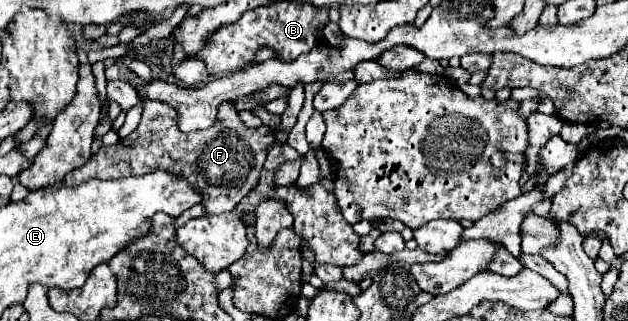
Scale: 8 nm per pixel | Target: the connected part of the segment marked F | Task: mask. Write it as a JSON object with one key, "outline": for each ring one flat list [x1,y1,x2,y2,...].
{"outline":[[145,102,143,118,137,130,113,146,101,148,97,154,89,158,85,166,69,172,65,176,65,186,77,186,91,178,111,180,111,178,123,178,123,176,149,174,155,170,171,170,183,176,185,180,189,180,189,184,195,186,197,192,201,192,203,206,207,208,209,214,223,214,223,212,235,210,235,206,257,186,267,150,273,146,273,142,275,142,275,130,271,130,269,126,247,128,241,122,239,114,235,110,229,110,229,106,221,106,221,118,217,118,217,126,213,126,213,130,197,130,193,134,181,134,177,132,177,120,175,120,173,110,169,110,169,106,161,106,161,102]]}

